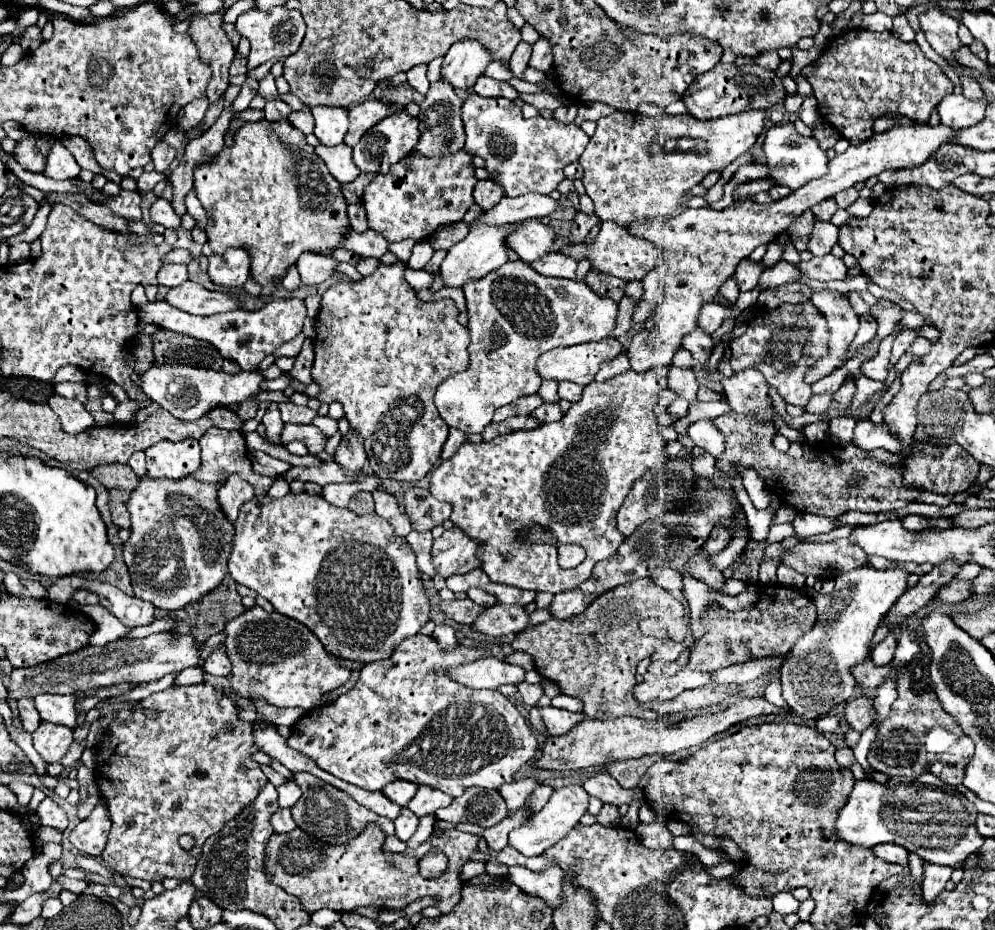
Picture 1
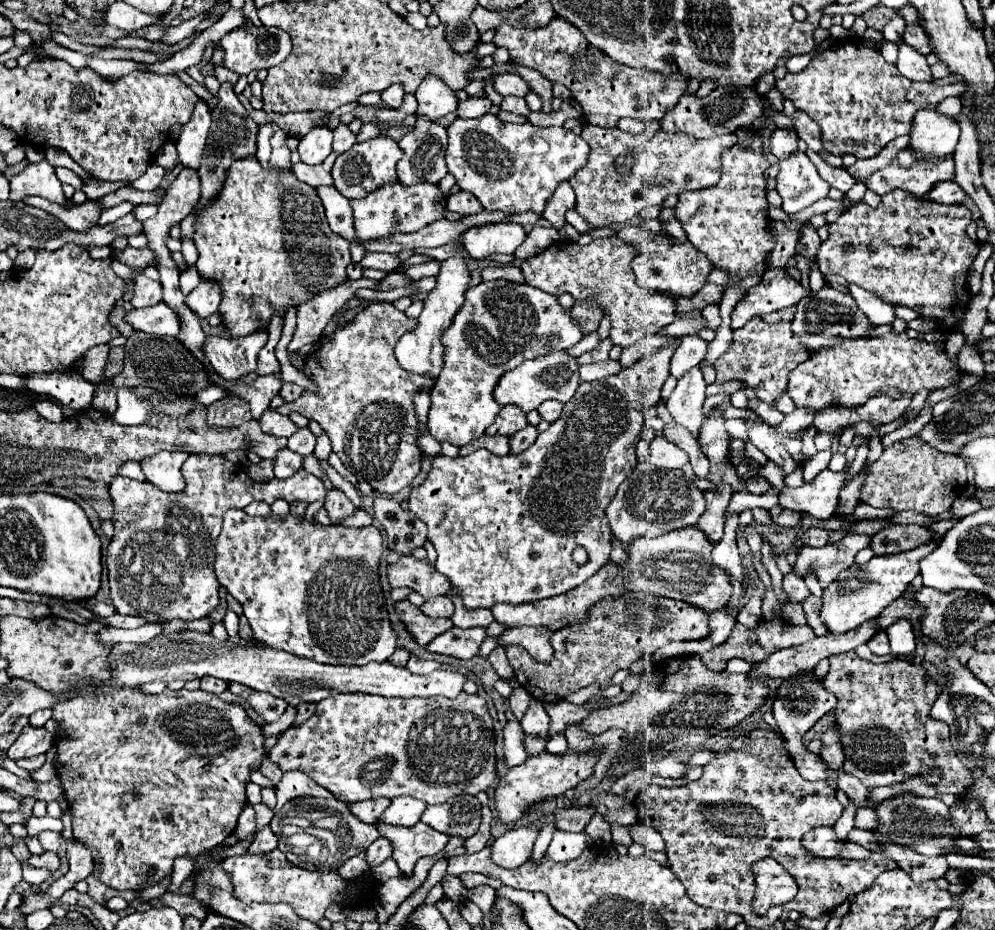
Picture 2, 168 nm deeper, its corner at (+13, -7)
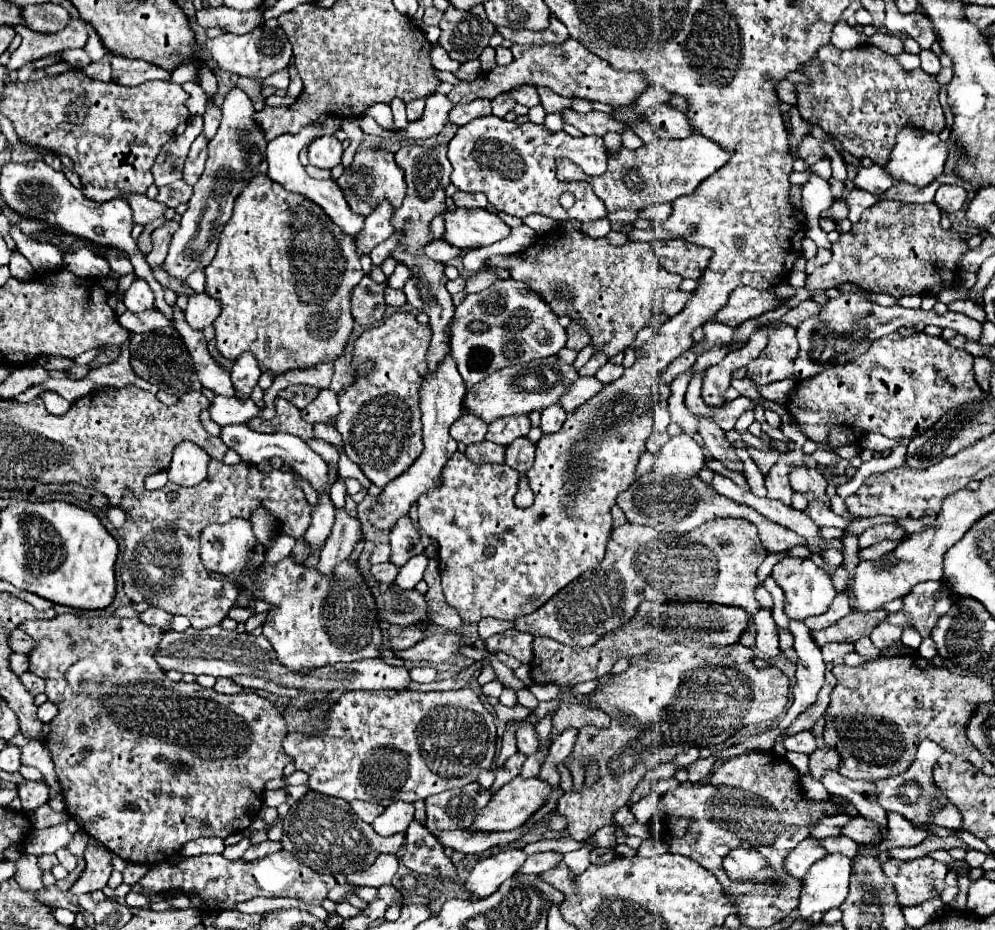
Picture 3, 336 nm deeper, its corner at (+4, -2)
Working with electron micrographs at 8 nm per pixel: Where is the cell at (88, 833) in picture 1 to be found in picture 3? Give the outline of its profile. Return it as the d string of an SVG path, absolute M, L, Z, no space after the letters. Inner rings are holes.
M87 846L85 848L85 870L77 878L77 882L69 888L69 894L83 894L101 890L107 886L109 874L111 874L111 858L109 854L99 846Z

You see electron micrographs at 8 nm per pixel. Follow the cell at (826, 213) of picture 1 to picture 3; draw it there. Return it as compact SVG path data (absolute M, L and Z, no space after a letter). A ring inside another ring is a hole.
M819 248L819 250L817 250L817 254L815 254L815 258L807 260L807 274L811 274L817 266L825 264L829 258L831 258L831 252L829 252L829 250L825 250L825 248Z

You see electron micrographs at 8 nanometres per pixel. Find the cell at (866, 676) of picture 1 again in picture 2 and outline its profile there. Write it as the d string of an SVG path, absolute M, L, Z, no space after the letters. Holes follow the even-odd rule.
M848 651L830 657L824 689L838 699L834 715L846 757L844 773L858 777L868 787L878 787L896 785L916 773L938 767L944 775L936 791L952 795L962 795L966 787L976 781L972 771L956 757L950 745L948 725L930 717L930 709L946 685L934 683L924 667L898 657L886 663L870 663L860 659L854 651ZM914 735L920 737L910 739Z

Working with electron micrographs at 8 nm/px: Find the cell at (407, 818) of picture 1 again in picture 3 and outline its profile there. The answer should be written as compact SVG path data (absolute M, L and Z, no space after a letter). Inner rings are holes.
M379 854L377 860L363 872L353 872L347 876L347 882L353 886L383 886L391 884L395 872L399 868L399 860L395 854Z

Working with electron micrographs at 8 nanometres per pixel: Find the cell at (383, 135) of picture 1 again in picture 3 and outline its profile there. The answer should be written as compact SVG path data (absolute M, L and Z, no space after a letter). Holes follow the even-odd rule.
M365 148L357 152L353 158L353 164L345 168L345 172L337 178L337 184L343 190L345 200L349 202L351 210L363 216L371 214L379 206L379 202L387 198L393 204L397 204L397 208L401 206L405 198L405 172L401 172L401 166L397 166L395 154L383 148Z

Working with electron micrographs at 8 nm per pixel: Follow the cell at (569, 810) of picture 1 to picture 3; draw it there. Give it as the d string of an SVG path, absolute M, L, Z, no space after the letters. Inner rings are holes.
M511 844L503 852L477 862L475 868L471 870L465 886L471 894L485 898L485 896L493 894L507 878L511 878L525 860L527 860L525 850L517 844Z

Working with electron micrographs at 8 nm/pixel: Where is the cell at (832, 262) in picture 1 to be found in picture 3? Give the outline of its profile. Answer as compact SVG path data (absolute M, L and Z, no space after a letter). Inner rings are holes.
M739 286L729 296L729 302L713 320L719 320L731 328L739 326L745 320L757 318L765 312L771 312L781 306L781 300L775 294L775 288L769 290L757 290L749 286Z

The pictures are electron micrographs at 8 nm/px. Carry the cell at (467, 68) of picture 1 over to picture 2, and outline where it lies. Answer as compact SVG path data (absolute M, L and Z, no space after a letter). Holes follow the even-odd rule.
M428 75L416 91L418 109L414 117L424 117L428 121L438 121L440 117L456 111L458 99L450 87L446 87L438 77Z

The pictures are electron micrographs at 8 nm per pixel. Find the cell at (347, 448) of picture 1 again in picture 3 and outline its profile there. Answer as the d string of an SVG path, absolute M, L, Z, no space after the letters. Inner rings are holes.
M339 508L335 514L333 530L323 544L319 566L325 570L333 570L337 562L345 560L353 552L359 538L361 538L361 520L357 516L351 516L345 508Z

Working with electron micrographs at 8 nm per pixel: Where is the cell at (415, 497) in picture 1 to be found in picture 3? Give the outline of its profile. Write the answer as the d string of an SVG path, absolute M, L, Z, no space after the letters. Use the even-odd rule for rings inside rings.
M403 516L395 522L395 526L389 532L389 544L393 550L391 560L397 566L403 566L415 554L423 554L421 532L409 516Z

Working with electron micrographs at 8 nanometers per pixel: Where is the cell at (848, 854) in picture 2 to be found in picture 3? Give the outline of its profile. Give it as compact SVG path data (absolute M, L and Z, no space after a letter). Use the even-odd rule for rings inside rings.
M839 836L839 838L825 838L825 850L845 854L847 858L851 858L851 860L853 860L853 858L857 856L859 844L857 844L857 842L853 842L851 838L847 838L847 836Z

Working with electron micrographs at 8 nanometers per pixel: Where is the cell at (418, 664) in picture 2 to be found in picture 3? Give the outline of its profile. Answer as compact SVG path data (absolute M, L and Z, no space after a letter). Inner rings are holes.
M417 666L411 668L411 678L413 682L433 682L437 676L437 670L431 666Z

